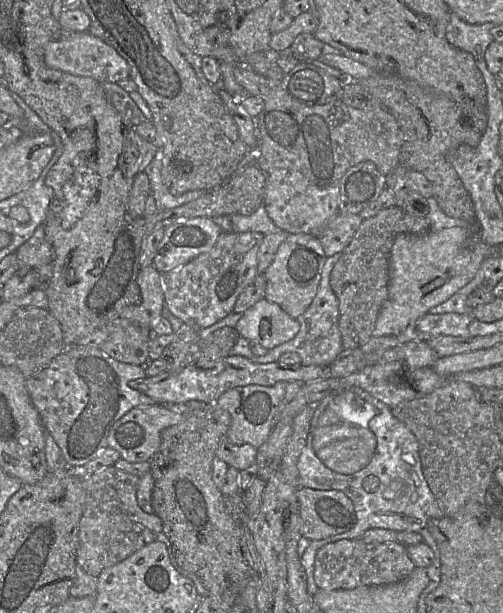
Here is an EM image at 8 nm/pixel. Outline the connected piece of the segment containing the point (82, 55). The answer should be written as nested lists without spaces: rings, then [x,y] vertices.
[[[88,31],[73,32],[63,39],[49,41],[44,49],[44,62],[49,68],[91,77],[100,84],[117,83],[129,77],[127,61],[112,46]]]

